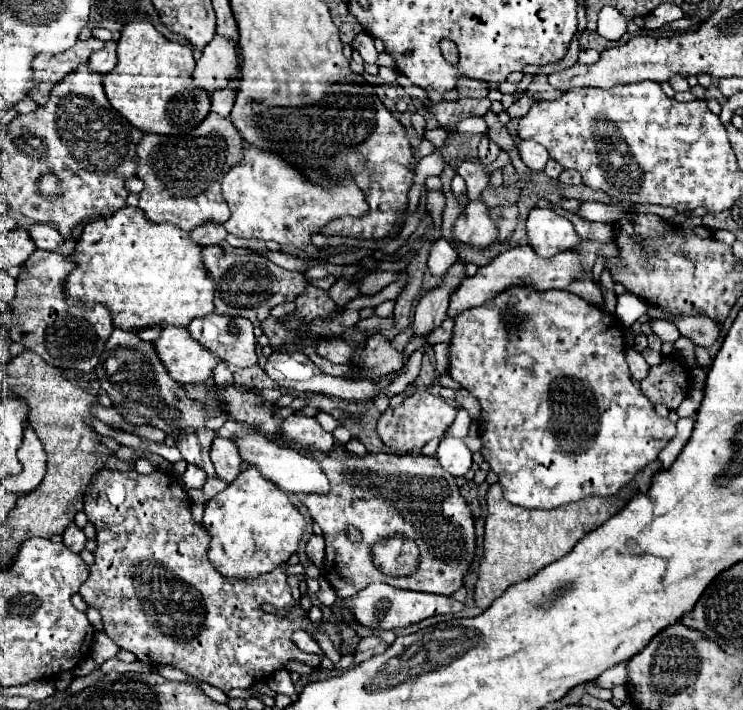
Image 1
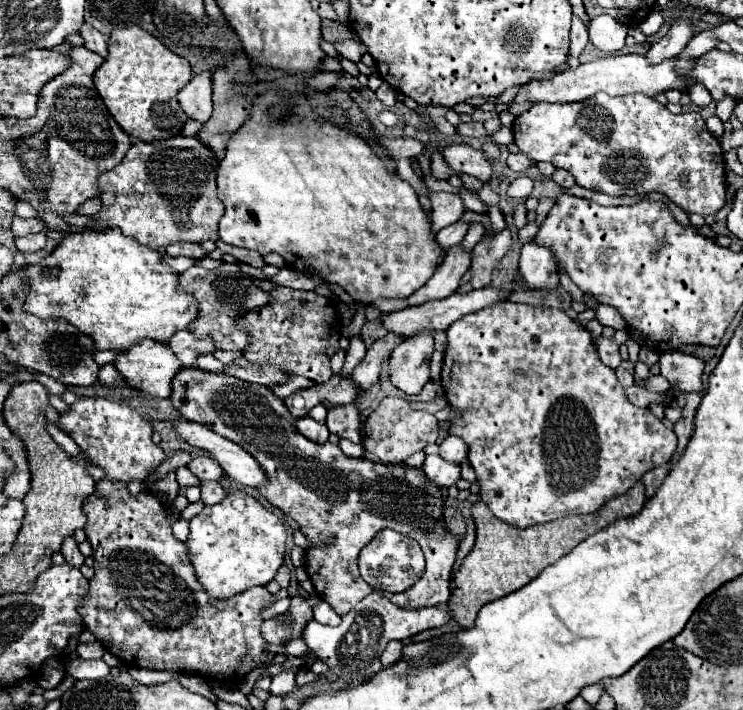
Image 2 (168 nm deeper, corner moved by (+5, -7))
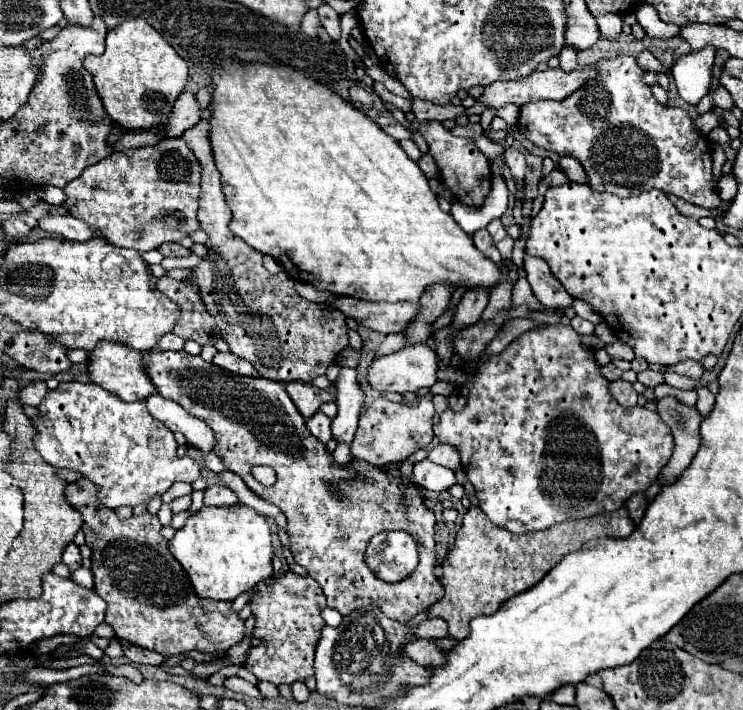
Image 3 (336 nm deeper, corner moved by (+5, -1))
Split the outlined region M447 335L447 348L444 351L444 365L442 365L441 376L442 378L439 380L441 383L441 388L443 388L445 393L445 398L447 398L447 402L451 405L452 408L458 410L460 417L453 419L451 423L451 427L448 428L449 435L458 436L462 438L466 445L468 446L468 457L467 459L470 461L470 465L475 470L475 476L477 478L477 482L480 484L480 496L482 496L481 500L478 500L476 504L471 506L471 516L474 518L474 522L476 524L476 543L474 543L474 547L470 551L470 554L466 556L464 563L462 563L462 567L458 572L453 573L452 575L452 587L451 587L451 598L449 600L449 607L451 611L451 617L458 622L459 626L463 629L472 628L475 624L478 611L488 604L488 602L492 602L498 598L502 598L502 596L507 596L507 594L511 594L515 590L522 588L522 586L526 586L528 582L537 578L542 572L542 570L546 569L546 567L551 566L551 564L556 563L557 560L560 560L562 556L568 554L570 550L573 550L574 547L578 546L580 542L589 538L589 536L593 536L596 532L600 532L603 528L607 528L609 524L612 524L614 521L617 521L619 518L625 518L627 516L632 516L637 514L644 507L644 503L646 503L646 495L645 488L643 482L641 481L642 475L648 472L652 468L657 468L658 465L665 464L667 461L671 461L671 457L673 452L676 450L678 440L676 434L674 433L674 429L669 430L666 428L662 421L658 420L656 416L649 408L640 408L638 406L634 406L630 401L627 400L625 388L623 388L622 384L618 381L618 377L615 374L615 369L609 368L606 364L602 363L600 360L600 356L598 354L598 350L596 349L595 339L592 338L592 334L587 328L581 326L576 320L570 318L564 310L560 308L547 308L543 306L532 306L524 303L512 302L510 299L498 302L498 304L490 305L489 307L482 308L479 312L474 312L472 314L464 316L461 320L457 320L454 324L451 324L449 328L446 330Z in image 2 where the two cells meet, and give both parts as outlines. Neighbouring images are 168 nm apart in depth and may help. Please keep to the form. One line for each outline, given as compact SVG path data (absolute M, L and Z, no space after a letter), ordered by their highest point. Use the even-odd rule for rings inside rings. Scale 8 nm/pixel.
M509 299L503 302L498 302L498 304L490 305L486 308L482 308L479 312L466 315L461 320L457 320L457 322L451 324L451 326L449 326L449 328L445 331L447 335L447 348L446 351L444 351L444 365L442 365L441 369L442 378L439 381L441 383L441 388L444 390L445 398L448 400L447 402L452 408L461 413L460 417L455 418L450 422L451 427L448 428L448 433L449 435L458 436L466 442L466 445L468 446L467 459L470 461L472 468L474 468L477 482L480 484L479 493L480 496L482 496L481 500L486 502L486 504L489 504L491 512L494 513L499 520L503 520L506 524L510 524L510 526L528 528L530 526L534 526L535 524L545 524L551 520L568 516L568 514L588 514L596 512L596 510L599 510L604 504L606 504L606 502L609 502L609 500L616 496L620 496L625 492L629 492L632 485L638 481L641 481L644 473L648 472L652 468L657 468L658 465L671 461L672 454L676 450L678 444L674 429L669 430L669 428L666 428L666 426L662 424L662 421L658 420L658 418L650 412L651 410L649 410L649 408L634 406L634 404L631 404L630 401L627 400L625 388L623 388L622 384L618 381L618 377L615 374L615 369L609 368L606 364L602 363L602 360L600 360L598 350L596 349L595 339L592 338L593 336L590 331L584 326L581 326L578 322L576 322L576 320L570 318L564 310L560 308L547 308L543 306L532 306L529 304L517 303L512 302Z
M638 481L632 485L629 492L609 500L596 512L568 514L568 516L551 520L545 524L535 524L528 528L518 528L506 524L491 512L489 504L478 500L471 506L471 516L476 524L476 543L470 554L466 556L460 570L452 575L449 600L451 617L463 629L472 628L482 606L526 586L528 582L537 578L542 570L556 563L589 536L607 528L609 524L619 518L640 512L646 500L643 482Z

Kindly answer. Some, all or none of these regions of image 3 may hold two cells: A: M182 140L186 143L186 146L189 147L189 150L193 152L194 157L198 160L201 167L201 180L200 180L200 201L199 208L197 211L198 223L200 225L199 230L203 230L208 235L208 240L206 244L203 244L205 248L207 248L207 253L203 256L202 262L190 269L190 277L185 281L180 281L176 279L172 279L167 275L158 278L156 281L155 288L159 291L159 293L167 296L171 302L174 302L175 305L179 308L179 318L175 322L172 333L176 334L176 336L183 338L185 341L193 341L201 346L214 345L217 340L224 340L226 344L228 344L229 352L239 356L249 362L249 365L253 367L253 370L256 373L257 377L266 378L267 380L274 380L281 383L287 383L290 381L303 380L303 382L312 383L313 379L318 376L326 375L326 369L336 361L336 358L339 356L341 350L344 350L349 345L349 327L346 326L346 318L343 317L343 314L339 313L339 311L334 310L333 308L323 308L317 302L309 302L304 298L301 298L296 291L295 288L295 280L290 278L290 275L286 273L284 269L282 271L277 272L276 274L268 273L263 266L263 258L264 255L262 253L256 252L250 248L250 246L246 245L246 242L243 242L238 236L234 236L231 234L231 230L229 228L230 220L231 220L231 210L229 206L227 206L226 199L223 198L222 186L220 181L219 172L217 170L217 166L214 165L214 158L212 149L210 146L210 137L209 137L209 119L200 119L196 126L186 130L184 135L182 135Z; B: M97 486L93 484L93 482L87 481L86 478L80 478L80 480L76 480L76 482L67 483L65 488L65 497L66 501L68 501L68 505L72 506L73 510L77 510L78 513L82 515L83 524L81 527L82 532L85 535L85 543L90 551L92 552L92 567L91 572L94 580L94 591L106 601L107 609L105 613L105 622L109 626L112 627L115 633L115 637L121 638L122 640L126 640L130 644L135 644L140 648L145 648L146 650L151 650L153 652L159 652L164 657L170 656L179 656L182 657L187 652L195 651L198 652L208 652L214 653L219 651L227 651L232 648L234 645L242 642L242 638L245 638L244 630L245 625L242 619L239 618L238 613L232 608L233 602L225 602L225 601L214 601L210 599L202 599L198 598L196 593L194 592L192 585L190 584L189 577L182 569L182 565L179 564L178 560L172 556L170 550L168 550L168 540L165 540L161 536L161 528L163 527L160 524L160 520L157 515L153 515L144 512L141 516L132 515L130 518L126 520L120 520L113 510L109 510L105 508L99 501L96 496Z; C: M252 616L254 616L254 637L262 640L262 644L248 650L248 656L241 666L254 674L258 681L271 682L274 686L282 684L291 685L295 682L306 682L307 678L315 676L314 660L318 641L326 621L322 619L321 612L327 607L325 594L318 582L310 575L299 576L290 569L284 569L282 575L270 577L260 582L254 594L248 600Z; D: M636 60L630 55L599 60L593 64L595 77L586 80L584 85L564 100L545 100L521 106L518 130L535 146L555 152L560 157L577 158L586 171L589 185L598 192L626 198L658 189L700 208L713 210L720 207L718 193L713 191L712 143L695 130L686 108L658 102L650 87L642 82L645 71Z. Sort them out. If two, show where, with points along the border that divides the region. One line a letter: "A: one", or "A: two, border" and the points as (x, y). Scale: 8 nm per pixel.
A: two, border (185, 282), (188, 282), (198, 292), (200, 301), (213, 318), (221, 338)
B: one
C: one
D: one

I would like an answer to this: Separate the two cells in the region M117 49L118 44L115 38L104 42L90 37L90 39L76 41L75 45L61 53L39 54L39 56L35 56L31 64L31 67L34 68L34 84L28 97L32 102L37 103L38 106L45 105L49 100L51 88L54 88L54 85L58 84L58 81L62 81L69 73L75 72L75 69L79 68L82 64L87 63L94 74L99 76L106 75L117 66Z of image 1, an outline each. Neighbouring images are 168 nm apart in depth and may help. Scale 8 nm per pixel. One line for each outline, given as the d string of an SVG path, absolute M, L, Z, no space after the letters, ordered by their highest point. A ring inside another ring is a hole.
M90 37L78 40L70 49L57 54L39 54L35 56L31 67L34 68L34 84L28 97L38 106L45 105L50 97L51 88L80 65L90 60L90 55L103 49L104 41Z
M113 38L113 40L104 42L103 49L98 49L98 51L91 53L87 64L92 69L92 72L99 76L111 72L117 66L117 49L118 44L116 43L116 39Z

